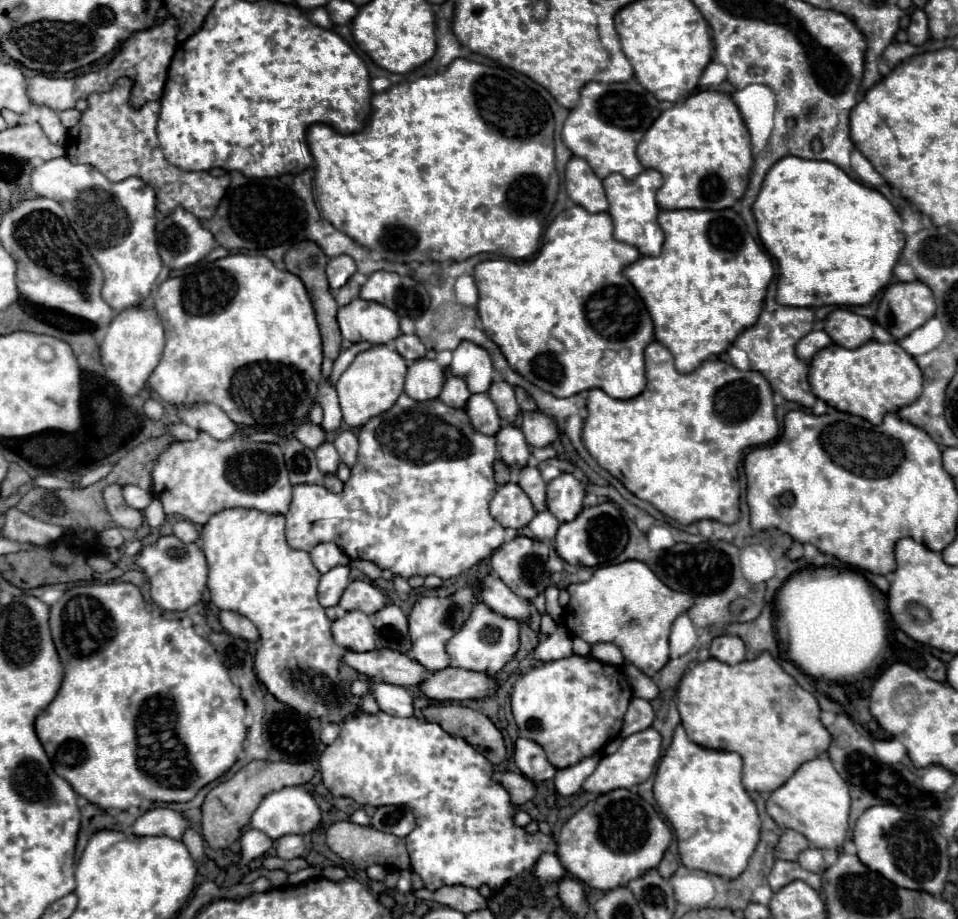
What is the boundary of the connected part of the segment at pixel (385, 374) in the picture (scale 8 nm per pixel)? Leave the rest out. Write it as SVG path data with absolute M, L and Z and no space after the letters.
M379 344L357 354L357 358L341 374L335 386L343 410L343 422L349 424L351 428L359 428L367 424L373 416L387 412L403 392L405 374L407 374L407 360L387 344Z

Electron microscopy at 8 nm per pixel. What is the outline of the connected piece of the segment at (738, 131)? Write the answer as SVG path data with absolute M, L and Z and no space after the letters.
M701 90L687 100L677 102L673 108L665 110L651 124L649 132L645 132L637 148L637 156L645 168L657 168L657 172L661 172L663 176L663 186L657 192L657 204L661 210L731 208L737 200L743 198L753 166L751 136L741 118L741 112L729 94L717 90Z

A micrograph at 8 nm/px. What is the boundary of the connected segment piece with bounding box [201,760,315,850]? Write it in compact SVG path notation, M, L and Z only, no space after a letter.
M253 760L247 766L243 766L233 778L229 778L227 782L221 782L219 786L215 786L207 796L205 802L201 806L201 834L205 838L205 842L211 848L227 848L231 846L239 836L241 836L241 828L245 828L255 812L255 808L259 806L259 802L275 792L281 790L285 786L299 786L305 784L313 778L315 768L311 762L305 764L291 764L291 762L269 762L269 760Z

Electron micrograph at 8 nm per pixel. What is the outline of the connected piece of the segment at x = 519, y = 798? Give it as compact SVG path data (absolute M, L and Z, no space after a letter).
M493 772L493 780L499 782L511 796L513 806L521 806L535 796L535 786L517 772Z

